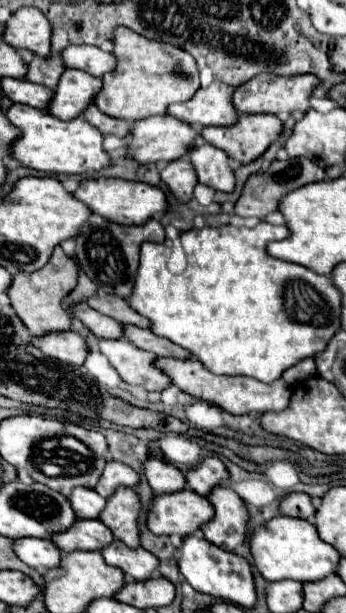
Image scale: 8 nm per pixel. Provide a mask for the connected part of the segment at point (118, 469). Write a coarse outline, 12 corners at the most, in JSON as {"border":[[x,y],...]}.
{"border":[[109,461],[95,491],[107,499],[119,485],[135,487],[131,467]]}

